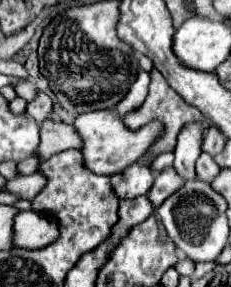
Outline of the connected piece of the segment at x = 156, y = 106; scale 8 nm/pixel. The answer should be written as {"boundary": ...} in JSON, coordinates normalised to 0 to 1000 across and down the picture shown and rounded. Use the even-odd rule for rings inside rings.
{"boundary":[[[662,237],[654,244],[654,293],[645,293],[645,328],[636,328],[636,341],[628,341],[628,355],[593,376],[593,383],[576,383],[576,390],[558,390],[558,397],[541,397],[541,411],[532,411],[532,425],[541,425],[541,439],[558,439],[567,453],[584,453],[584,446],[610,446],[619,432],[636,432],[636,425],[654,425],[654,418],[671,418],[671,411],[688,411],[706,432],[714,432],[714,467],[706,467],[706,481],[697,488],[680,488],[662,509],[654,509],[654,523],[610,551],[610,564],[628,564],[628,571],[645,571],[654,557],[662,557],[662,544],[680,544],[688,530],[723,530],[723,523],[749,523],[758,516],[758,495],[766,495],[766,467],[775,467],[775,453],[784,453],[784,439],[792,432],[810,432],[810,425],[844,425],[844,418],[879,418],[879,397],[853,383],[853,376],[827,376],[827,362],[810,362],[732,293],[723,293],[723,279],[706,279],[706,265]]]}

